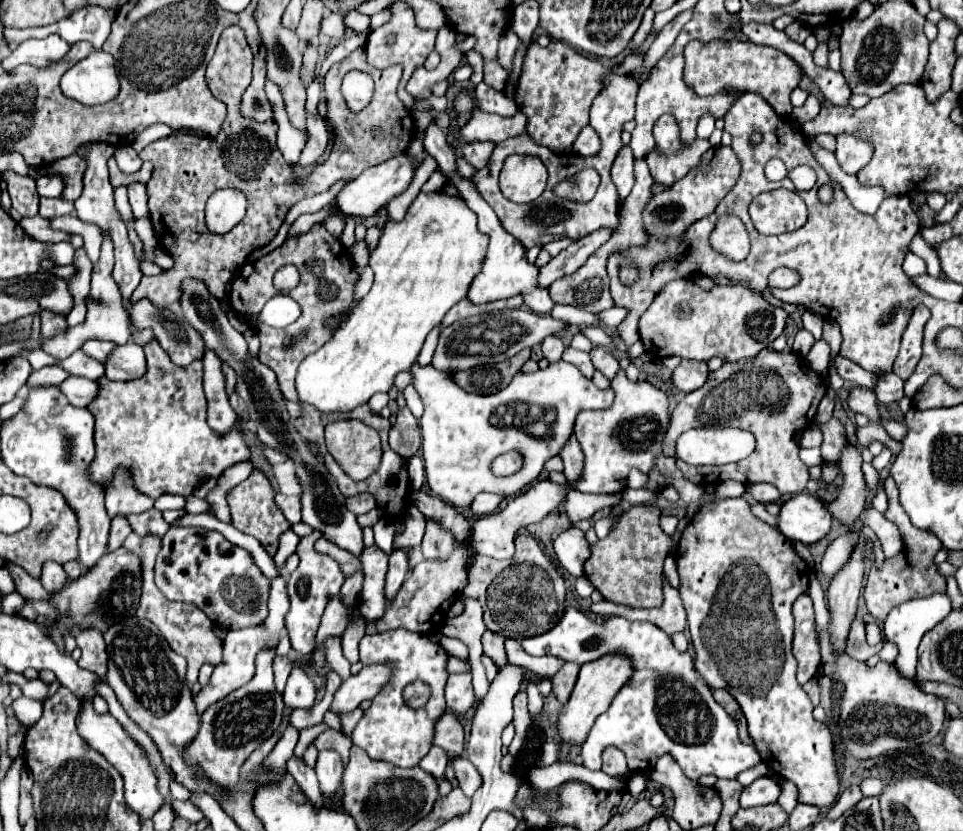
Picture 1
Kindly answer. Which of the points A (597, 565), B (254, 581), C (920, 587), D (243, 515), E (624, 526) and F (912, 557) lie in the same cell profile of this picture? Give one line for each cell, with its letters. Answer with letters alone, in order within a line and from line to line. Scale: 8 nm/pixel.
A E
B
C F
D

